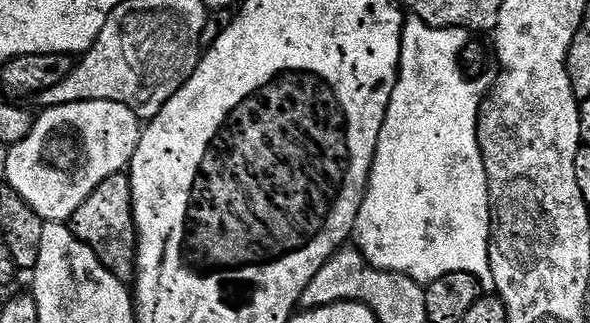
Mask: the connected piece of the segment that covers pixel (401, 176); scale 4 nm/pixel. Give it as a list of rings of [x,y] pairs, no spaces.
[[[411,17],[403,24],[403,40],[401,41],[401,57],[399,58],[399,80],[393,89],[393,97],[389,101],[389,109],[385,113],[385,121],[381,125],[381,133],[377,137],[377,149],[375,150],[375,160],[371,166],[371,176],[367,182],[367,192],[363,198],[361,209],[357,213],[357,221],[355,222],[355,230],[353,232],[354,246],[359,250],[367,262],[373,264],[374,267],[380,267],[382,271],[396,271],[402,275],[408,275],[413,281],[421,284],[429,284],[437,281],[441,277],[445,277],[449,273],[469,273],[473,277],[477,277],[480,284],[491,285],[493,284],[493,273],[491,272],[491,262],[489,261],[489,245],[491,244],[491,202],[489,201],[489,185],[487,184],[487,170],[485,169],[485,161],[481,157],[481,149],[477,141],[477,125],[479,124],[479,106],[483,104],[484,92],[479,91],[478,82],[472,81],[468,76],[463,74],[463,64],[459,62],[461,53],[465,49],[465,45],[469,41],[469,32],[463,27],[430,27],[425,25],[425,21]]]

